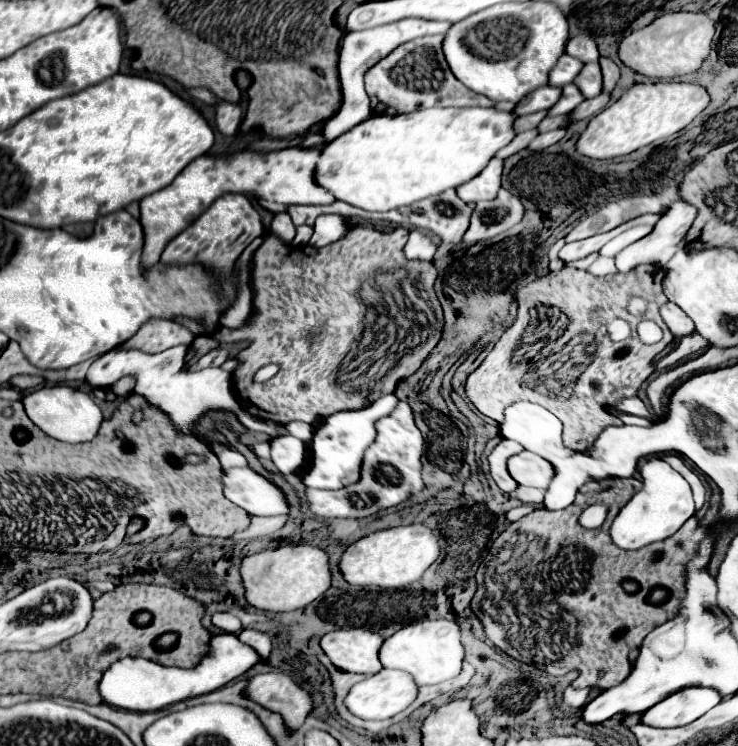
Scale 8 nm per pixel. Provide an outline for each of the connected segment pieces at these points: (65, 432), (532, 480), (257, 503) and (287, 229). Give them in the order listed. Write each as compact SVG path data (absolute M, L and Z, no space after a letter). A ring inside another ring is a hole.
M63 385L33 391L33 393L25 395L23 405L25 405L25 411L27 411L29 419L43 433L47 433L49 437L53 437L57 441L67 441L67 443L91 441L97 435L99 425L103 421L101 409L95 405L95 401L87 393L71 389L71 387L63 387Z
M523 451L519 455L509 457L507 471L519 485L547 489L553 477L553 467L543 457L537 457L531 451Z
M251 467L227 471L223 483L225 497L243 507L249 515L287 515L289 511L283 493Z
M277 213L271 227L269 227L271 235L279 235L285 243L291 243L295 237L295 225L289 217L289 213Z

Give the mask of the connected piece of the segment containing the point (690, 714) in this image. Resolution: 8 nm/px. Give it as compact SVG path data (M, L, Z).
M687 687L647 709L639 721L651 727L681 727L713 709L719 701L721 697L715 689Z

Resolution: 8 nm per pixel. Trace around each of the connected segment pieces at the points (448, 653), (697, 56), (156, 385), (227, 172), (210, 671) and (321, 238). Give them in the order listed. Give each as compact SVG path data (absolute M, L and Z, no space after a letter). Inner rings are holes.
M423 617L406 624L397 633L385 639L379 649L379 661L387 669L399 669L411 673L419 687L453 679L461 673L461 663L463 663L461 631L453 621L445 619L431 621L428 617Z
M665 13L651 25L625 35L619 43L619 59L623 65L653 79L675 79L689 75L701 67L711 51L715 23L705 13Z
M178 345L157 354L148 354L139 349L121 349L121 347L117 347L115 351L111 349L91 363L91 371L87 373L87 383L91 383L93 387L109 387L113 385L113 381L117 381L123 375L135 375L136 384L133 392L145 397L145 401L155 409L163 411L179 433L195 435L195 427L205 413L209 411L233 413L237 407L237 399L231 391L229 373L225 371L223 371L223 397L187 397L191 395L191 391L187 389L191 389L189 381L193 377L191 371L185 369L187 349L185 345Z
M287 147L279 151L259 153L259 151L235 151L229 155L203 155L191 161L187 169L161 193L153 193L143 197L141 201L141 227L145 235L145 247L141 265L143 269L151 269L159 261L159 255L167 241L171 241L177 233L181 233L187 225L191 225L199 213L207 211L209 205L227 193L239 193L247 199L267 199L273 203L281 203L285 207L291 205L327 205L333 203L333 195L315 185L315 163L319 157L319 149L299 149Z
M217 633L211 635L209 651L201 661L191 669L181 667L163 667L155 661L143 659L143 657L125 657L117 663L113 663L99 683L99 693L103 697L103 703L127 711L159 711L167 705L173 705L177 701L185 701L203 693L211 693L235 677L243 675L249 667L259 663L259 655L243 645L237 635L233 633Z
M321 215L315 225L313 225L313 235L309 245L313 247L325 247L331 245L331 241L337 241L341 237L347 235L349 231L349 223L347 219L339 217L339 215Z

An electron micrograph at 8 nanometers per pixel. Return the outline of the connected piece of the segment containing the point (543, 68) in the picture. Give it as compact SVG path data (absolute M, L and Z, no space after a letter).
M525 1L525 3L499 3L487 7L463 21L453 23L443 39L443 55L453 71L453 75L471 91L481 93L493 101L521 101L527 93L537 87L547 85L549 71L555 61L565 53L565 41L569 35L569 25L559 7L545 1Z

